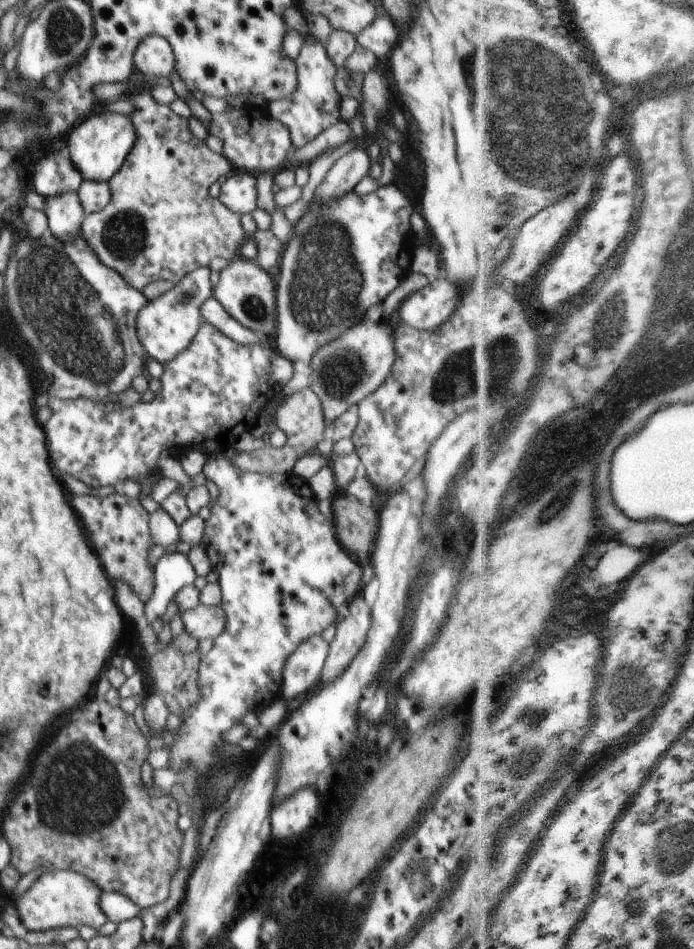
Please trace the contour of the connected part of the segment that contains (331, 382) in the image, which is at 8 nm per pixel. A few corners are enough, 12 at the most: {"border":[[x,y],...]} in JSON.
{"border":[[364,320],[316,352],[309,388],[336,420],[385,382],[390,324]]}

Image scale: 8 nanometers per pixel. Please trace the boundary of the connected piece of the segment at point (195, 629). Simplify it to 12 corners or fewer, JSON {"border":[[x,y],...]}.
{"border":[[221,605],[181,612],[196,640],[218,638],[226,628]]}

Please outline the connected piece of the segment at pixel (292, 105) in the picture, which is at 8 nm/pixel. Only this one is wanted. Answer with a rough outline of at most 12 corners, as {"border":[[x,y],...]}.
{"border":[[310,32],[295,93],[264,112],[300,149],[341,120],[340,68]]}

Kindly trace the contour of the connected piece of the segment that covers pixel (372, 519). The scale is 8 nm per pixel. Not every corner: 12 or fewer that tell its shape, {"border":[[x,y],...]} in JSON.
{"border":[[351,495],[332,501],[338,541],[364,568],[378,514]]}

